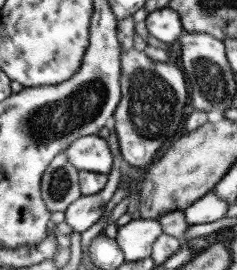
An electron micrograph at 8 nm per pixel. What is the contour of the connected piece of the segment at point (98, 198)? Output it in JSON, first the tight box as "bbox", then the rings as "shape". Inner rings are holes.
{"bbox":[64,122,121,233],"shape":[[[107,122],[107,128],[109,128],[109,135],[105,139],[113,156],[112,168],[107,174],[105,186],[99,192],[88,196],[81,195],[80,198],[77,198],[65,208],[64,220],[72,228],[73,232],[81,233],[97,222],[101,214],[103,214],[103,208],[113,197],[115,189],[120,183],[119,164],[121,164],[121,158],[119,158],[117,137],[111,122]]]}

